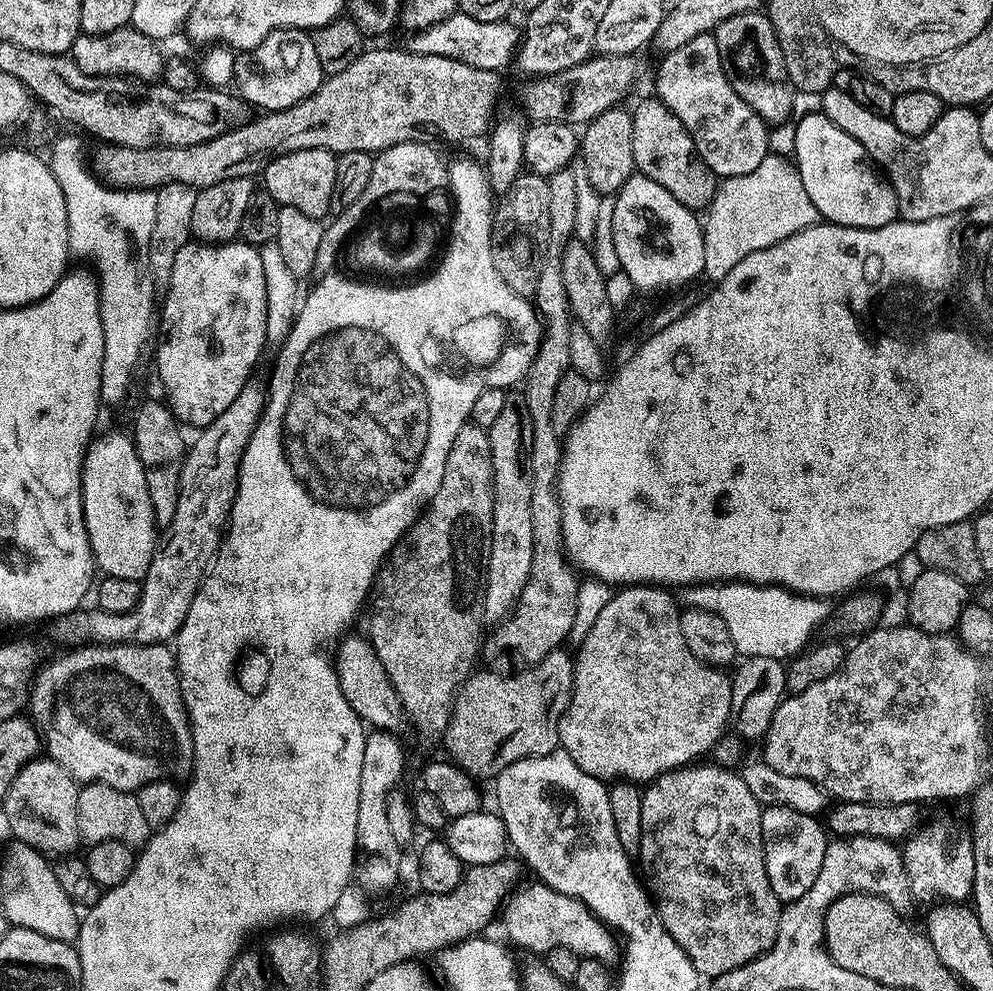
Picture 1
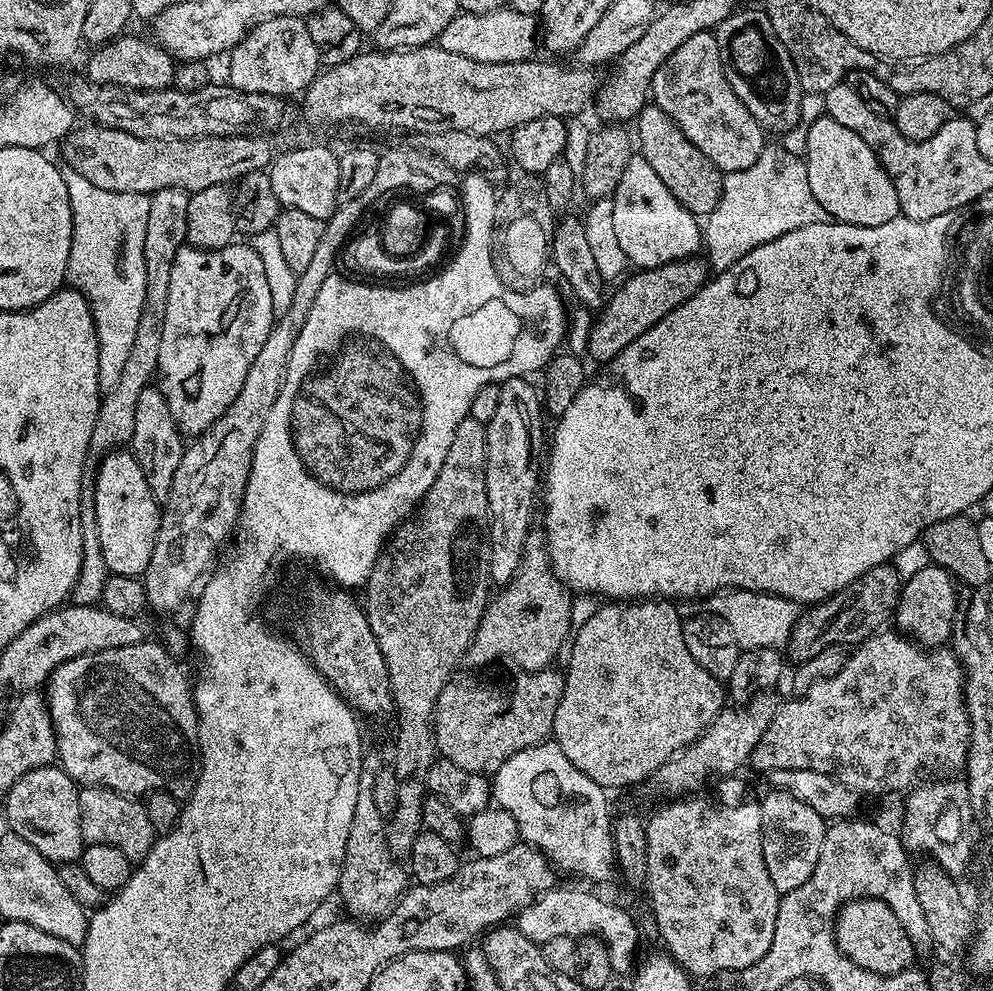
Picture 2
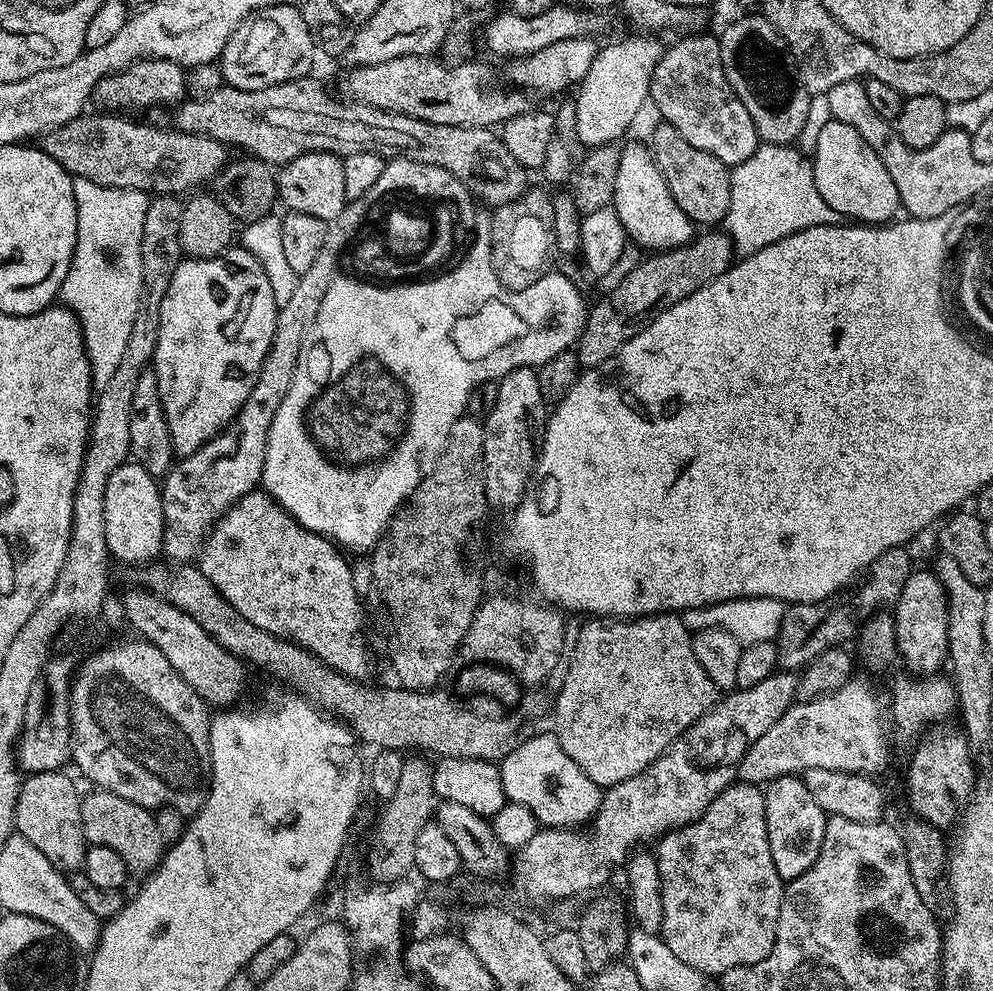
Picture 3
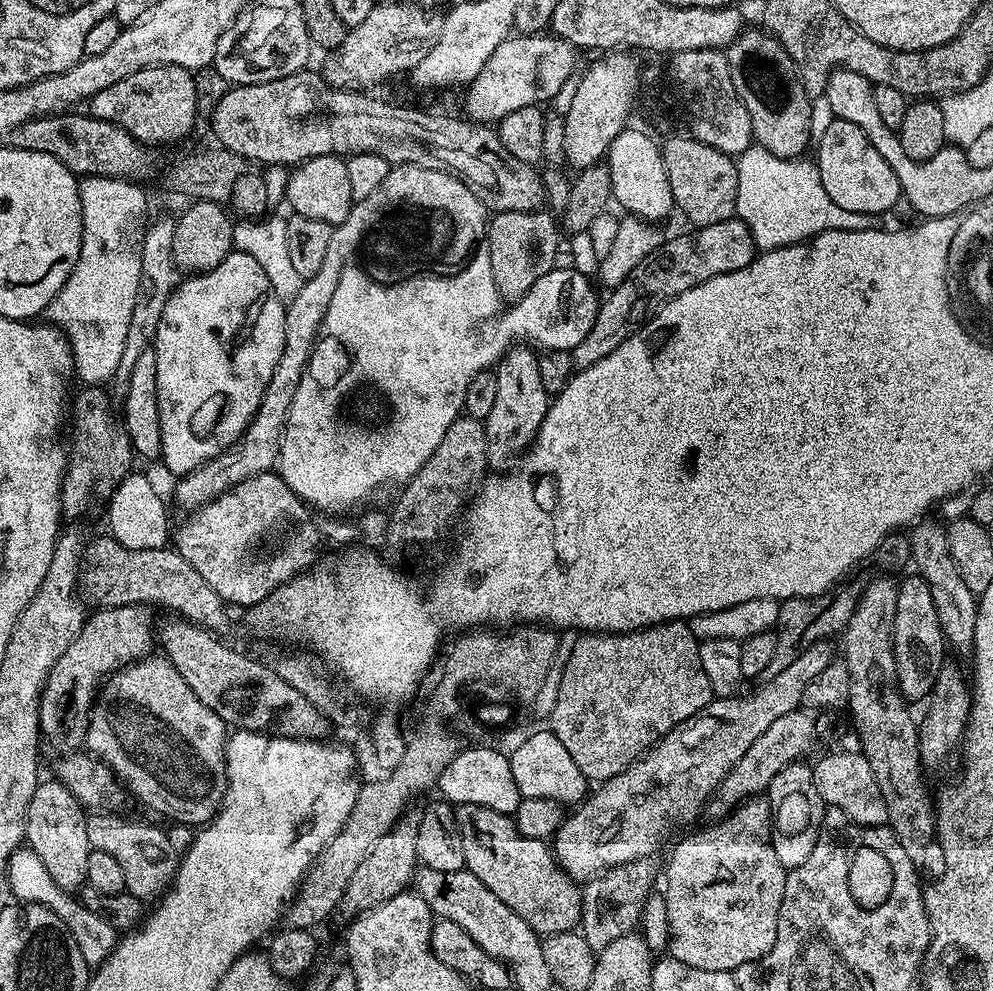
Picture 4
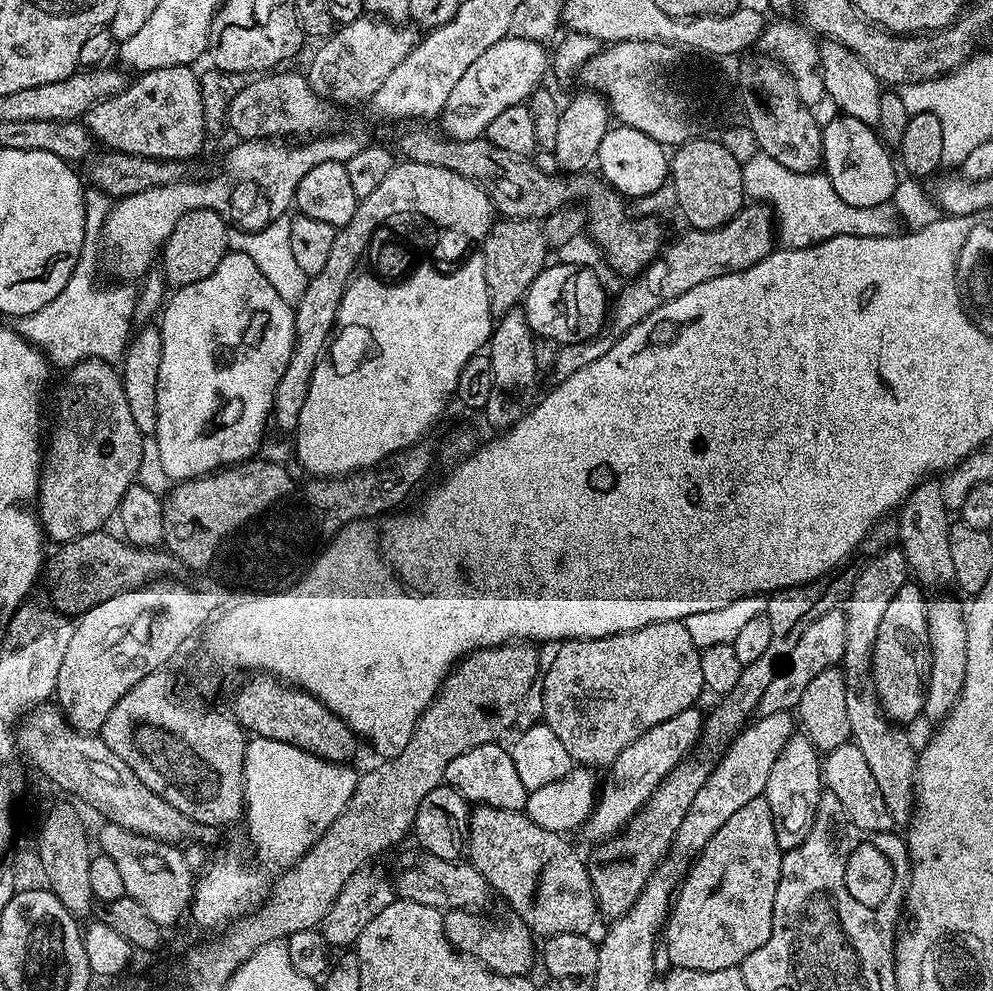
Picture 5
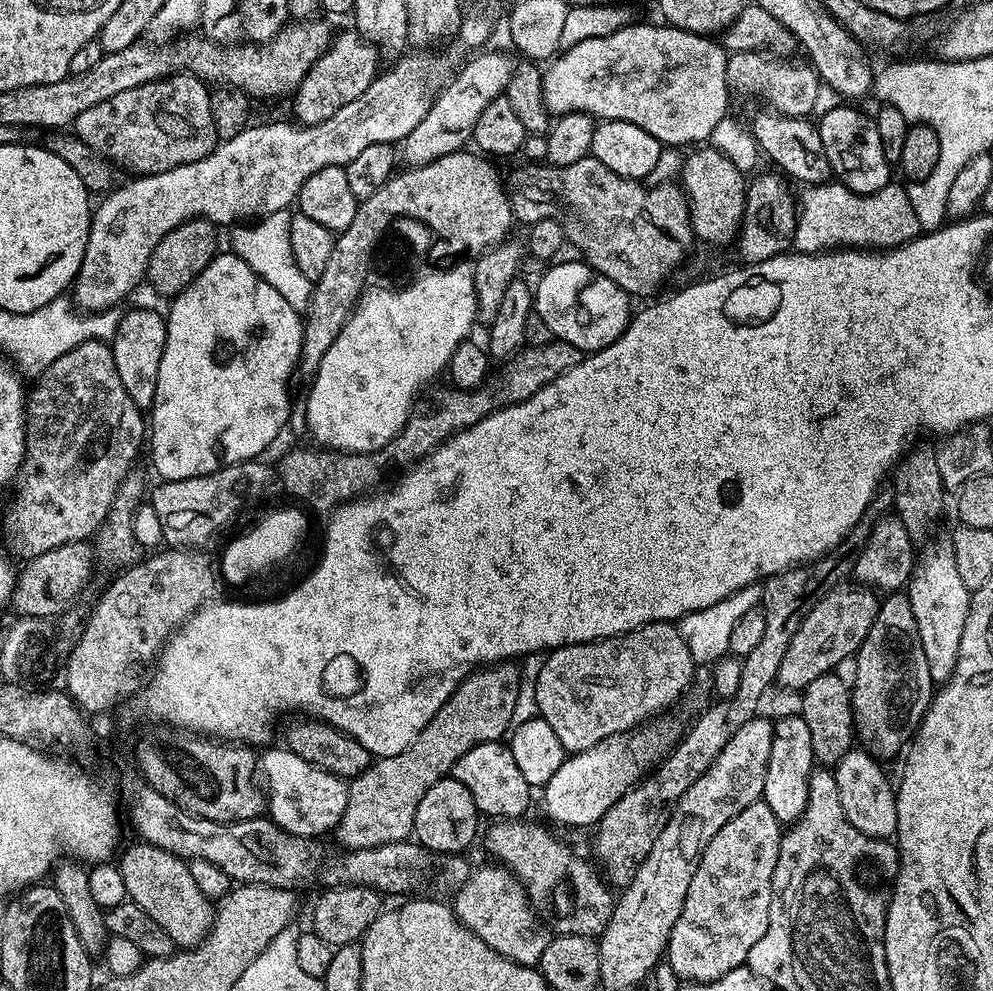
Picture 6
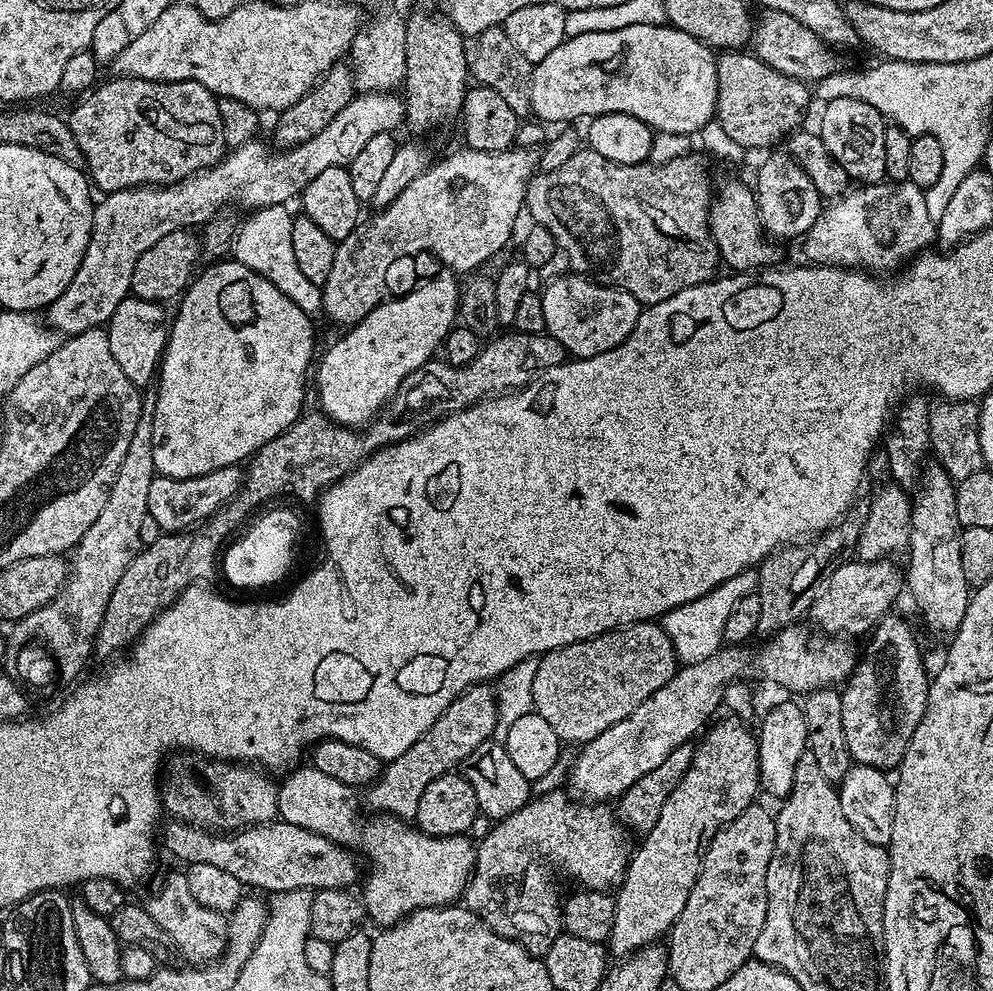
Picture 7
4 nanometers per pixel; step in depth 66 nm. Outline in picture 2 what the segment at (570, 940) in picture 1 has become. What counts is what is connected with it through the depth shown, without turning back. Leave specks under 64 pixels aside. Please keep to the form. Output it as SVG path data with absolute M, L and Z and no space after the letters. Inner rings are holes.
M557 886L551 888L549 892L543 892L542 895L537 896L533 904L519 912L514 924L522 934L526 934L526 938L530 938L535 944L541 946L550 942L550 938L563 936L588 938L595 933L604 941L608 953L612 955L613 965L617 969L627 966L628 955L635 950L636 943L640 940L639 934L636 933L636 924L626 909L619 908L616 904L607 904L602 897L595 896L584 888Z

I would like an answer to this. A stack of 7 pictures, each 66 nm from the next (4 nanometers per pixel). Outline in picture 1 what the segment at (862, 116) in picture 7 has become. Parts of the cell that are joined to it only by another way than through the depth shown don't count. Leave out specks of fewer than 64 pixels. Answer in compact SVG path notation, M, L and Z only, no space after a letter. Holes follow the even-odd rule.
M822 111L806 114L795 126L794 163L820 218L847 228L881 228L896 223L900 211L892 185L846 130L834 126Z

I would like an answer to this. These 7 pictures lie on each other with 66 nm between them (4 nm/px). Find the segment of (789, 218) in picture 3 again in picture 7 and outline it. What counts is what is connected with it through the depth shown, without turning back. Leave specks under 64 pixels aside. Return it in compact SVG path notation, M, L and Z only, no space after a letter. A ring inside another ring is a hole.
M910 179L896 183L881 182L856 186L827 204L802 240L804 254L809 259L807 261L818 266L888 270L904 259L907 261L915 257L926 247L933 245L938 238L938 224L930 218L926 208L925 189L918 187Z

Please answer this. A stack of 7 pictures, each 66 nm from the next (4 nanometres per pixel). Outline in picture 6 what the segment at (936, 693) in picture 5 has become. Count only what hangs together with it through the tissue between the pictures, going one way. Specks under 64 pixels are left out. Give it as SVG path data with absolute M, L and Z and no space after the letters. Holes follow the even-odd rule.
M951 539L931 541L932 548L919 549L914 560L914 575L906 585L906 595L918 622L918 638L922 638L922 654L926 654L933 685L943 686L956 673L958 646L970 610L972 593L966 590L954 563L954 546Z

